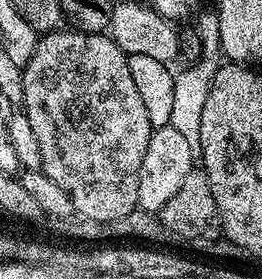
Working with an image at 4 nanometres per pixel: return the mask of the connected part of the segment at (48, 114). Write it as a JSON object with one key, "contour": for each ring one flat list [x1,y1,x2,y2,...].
{"contour":[[56,31,40,36,29,63,22,66,24,99,21,109,37,137,41,172,49,175,49,179,69,195,75,213,89,219,125,219,137,209,138,172,153,128,145,102,133,83,127,58,117,43,103,33]]}

